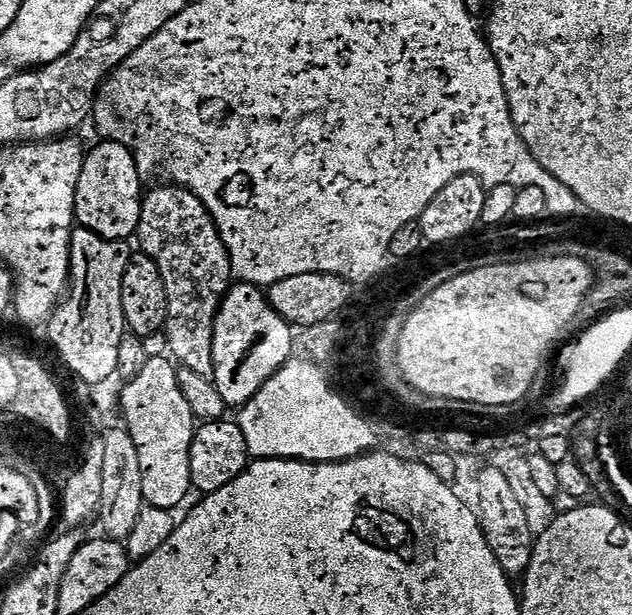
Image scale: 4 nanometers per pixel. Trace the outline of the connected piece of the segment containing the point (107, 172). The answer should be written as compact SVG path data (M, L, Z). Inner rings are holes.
M99 141L95 148L83 156L81 177L75 194L75 218L78 226L88 227L103 239L127 241L138 232L145 187L139 184L137 156L122 141Z

